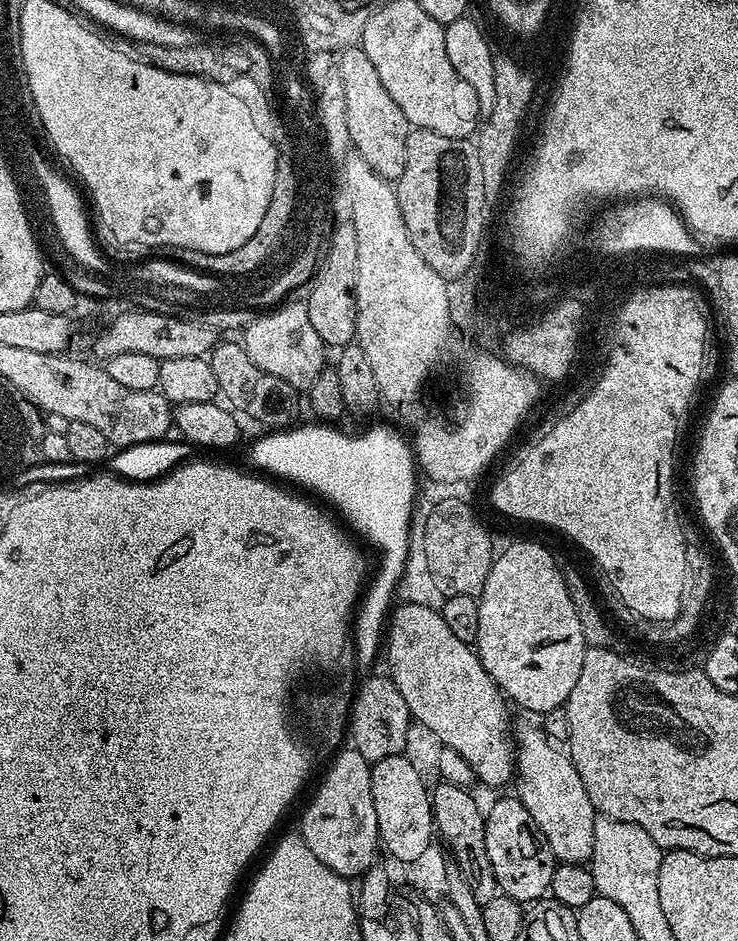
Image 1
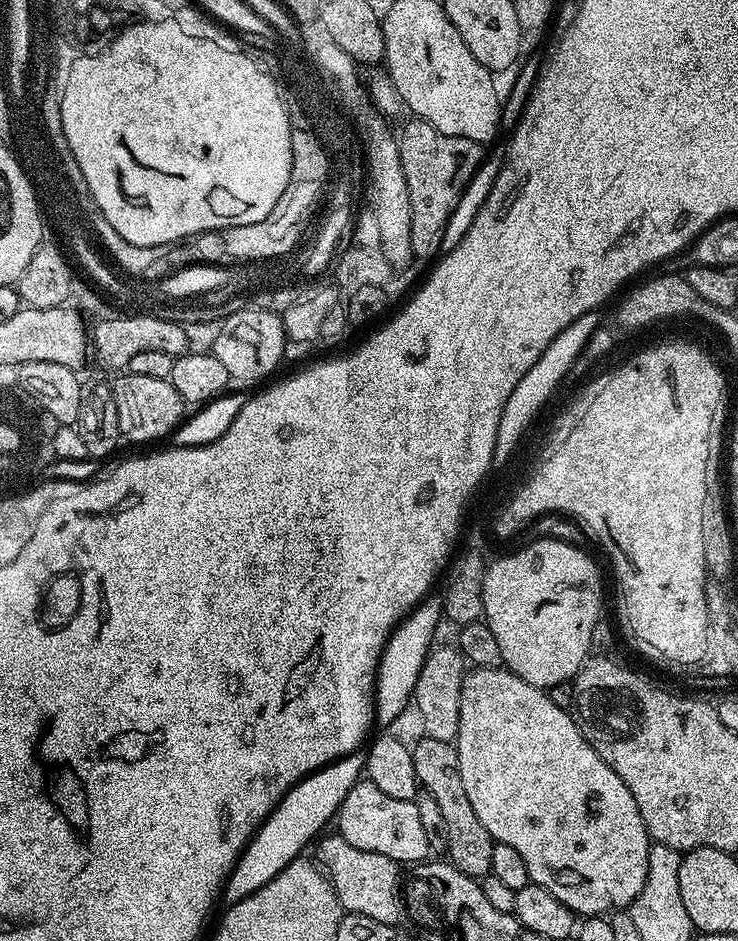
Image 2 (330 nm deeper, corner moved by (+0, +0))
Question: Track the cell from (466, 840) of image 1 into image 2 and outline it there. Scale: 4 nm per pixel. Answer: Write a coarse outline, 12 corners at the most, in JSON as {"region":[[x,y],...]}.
{"region":[[453,742],[411,747],[416,783],[447,823],[447,859],[491,873],[493,838],[462,787]]}

